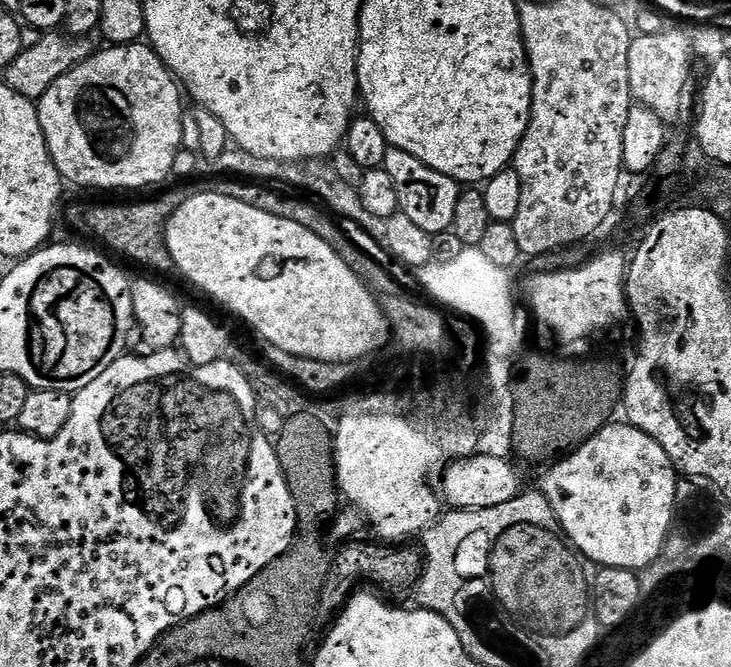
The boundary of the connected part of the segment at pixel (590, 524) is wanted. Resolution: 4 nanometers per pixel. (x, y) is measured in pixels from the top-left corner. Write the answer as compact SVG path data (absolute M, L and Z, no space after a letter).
M608 422L596 435L555 461L548 470L542 485L543 494L568 541L585 561L593 560L596 566L605 568L643 570L660 557L676 514L678 472L666 450L662 450L654 438L627 422Z

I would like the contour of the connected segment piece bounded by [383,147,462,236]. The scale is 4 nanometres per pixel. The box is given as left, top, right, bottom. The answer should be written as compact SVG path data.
M389 147L383 168L390 174L394 182L394 194L398 194L398 206L406 218L412 219L422 230L432 236L439 232L447 232L454 222L454 210L458 207L458 198L462 185L446 174L438 174L430 166L426 166L414 154L406 154L406 150Z

